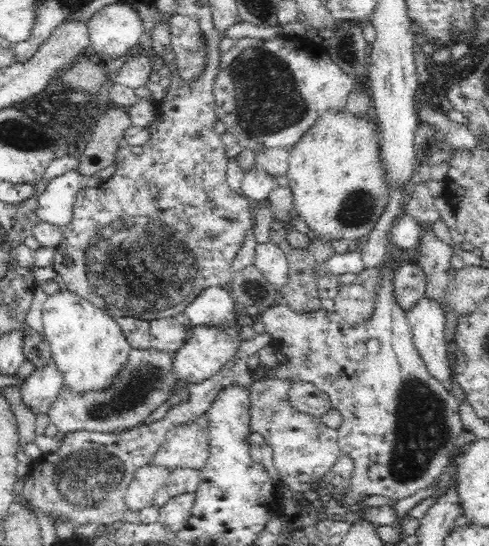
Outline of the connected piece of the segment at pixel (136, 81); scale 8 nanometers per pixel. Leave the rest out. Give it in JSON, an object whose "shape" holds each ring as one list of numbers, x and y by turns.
{"shape":[[136,49,129,54,127,61,120,65,118,75,113,81,136,89,146,85,150,73,152,73,151,55]]}

